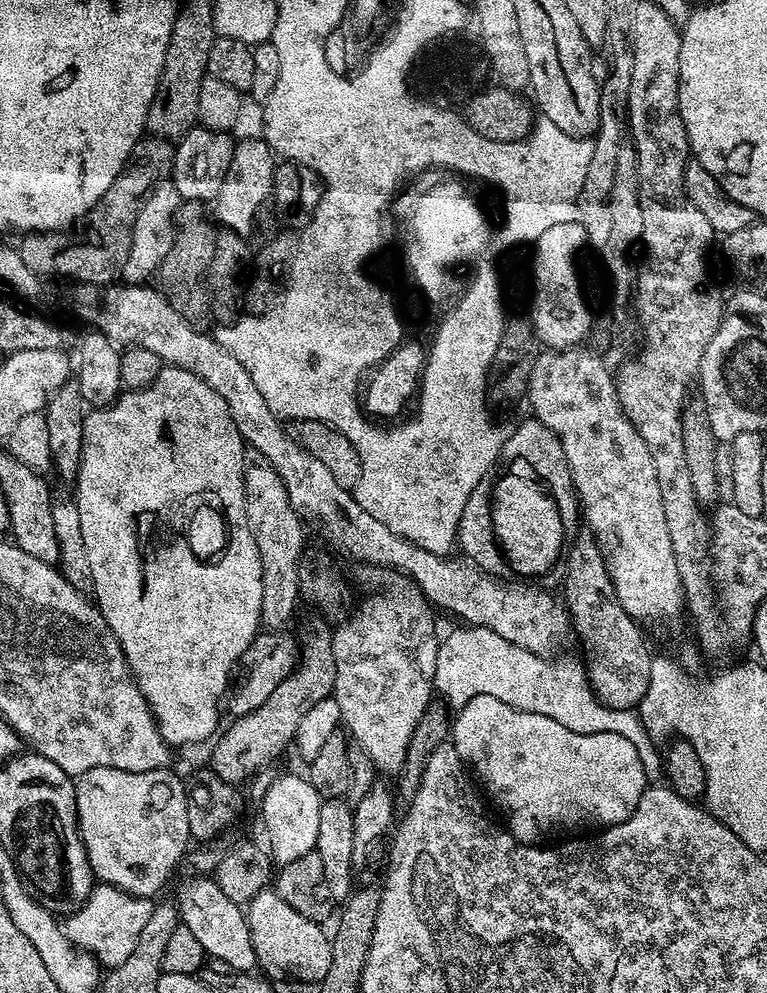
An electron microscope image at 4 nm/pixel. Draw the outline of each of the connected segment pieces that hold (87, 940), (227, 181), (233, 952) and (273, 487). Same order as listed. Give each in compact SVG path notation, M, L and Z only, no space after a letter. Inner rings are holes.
M111 886L93 887L88 900L63 921L62 927L83 951L91 952L105 969L117 968L134 950L142 926L150 919L154 904L151 899L130 892L121 892Z
M263 138L244 140L232 149L232 157L226 166L226 174L222 178L222 186L218 190L214 207L214 220L221 229L236 232L237 235L251 237L252 219L256 211L272 195L272 173L274 171L274 153ZM220 223L220 224L219 224Z
M200 878L197 884L188 884L180 892L178 899L180 924L194 934L209 957L221 960L225 969L234 972L255 973L258 968L255 948L252 945L248 917L239 903L223 893L215 879Z
M252 463L244 471L247 524L254 535L263 566L261 623L270 630L283 629L292 616L296 600L300 598L297 563L306 541L301 517L289 505L289 495L280 475L268 464Z

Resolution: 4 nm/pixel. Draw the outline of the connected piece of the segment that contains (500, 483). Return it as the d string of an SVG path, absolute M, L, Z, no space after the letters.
M507 473L496 482L492 494L493 528L503 556L512 572L540 576L550 571L564 552L566 522L549 491L530 476Z

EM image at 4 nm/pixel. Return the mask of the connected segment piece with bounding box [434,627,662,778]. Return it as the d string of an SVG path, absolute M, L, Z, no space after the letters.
M473 627L464 631L468 632L443 637L436 659L435 691L439 695L441 692L453 704L453 709L463 708L475 696L498 698L523 712L554 718L554 722L578 734L622 734L626 742L634 742L634 750L638 750L638 758L642 758L645 777L652 778L656 767L659 764L661 767L657 741L648 733L639 715L635 711L611 708L601 702L592 692L583 667L570 669L568 680L563 680L556 673L555 666L547 664L549 661L545 657L519 648L489 628Z

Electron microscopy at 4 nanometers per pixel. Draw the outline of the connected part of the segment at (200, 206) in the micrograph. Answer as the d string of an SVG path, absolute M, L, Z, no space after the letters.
M186 200L176 210L170 254L162 258L160 269L155 274L154 284L164 295L166 302L190 322L197 330L207 329L210 321L210 296L204 293L204 280L208 276L208 263L214 258L214 238L217 229L213 221L204 213L205 205L199 200Z

